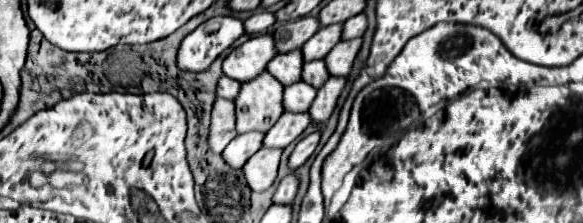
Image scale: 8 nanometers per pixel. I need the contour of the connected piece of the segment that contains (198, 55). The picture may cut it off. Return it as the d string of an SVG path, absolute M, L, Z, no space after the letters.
M216 16L200 24L190 36L184 38L178 52L178 68L206 70L224 50L228 50L242 34L244 20L234 16Z

